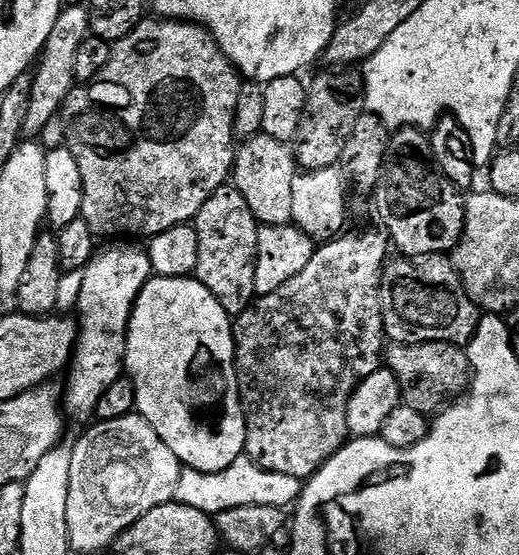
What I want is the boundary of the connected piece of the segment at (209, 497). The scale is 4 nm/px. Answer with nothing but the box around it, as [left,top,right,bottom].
[174,454,304,514]

